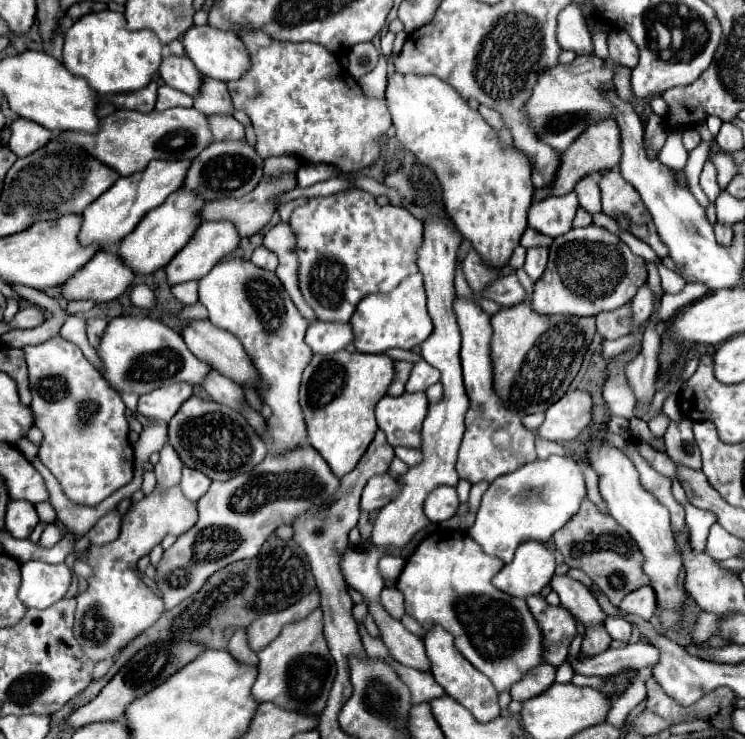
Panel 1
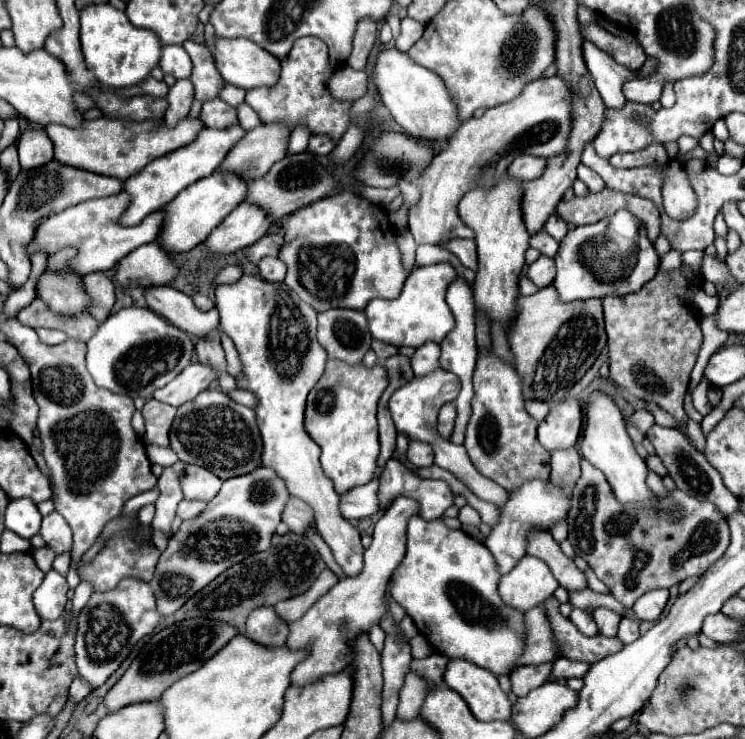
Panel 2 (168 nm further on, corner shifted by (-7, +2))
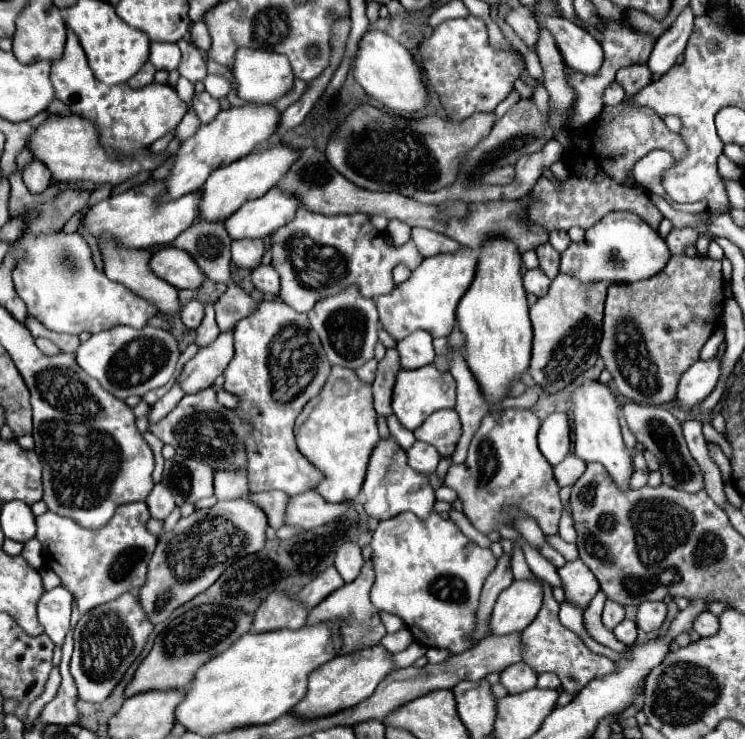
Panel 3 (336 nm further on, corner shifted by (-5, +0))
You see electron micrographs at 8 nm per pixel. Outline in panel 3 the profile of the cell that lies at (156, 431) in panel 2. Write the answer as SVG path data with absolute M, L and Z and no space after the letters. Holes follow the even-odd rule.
M175 384L159 402L155 402L153 404L153 410L151 410L151 416L149 416L149 422L153 424L153 422L159 422L161 418L165 418L165 414L169 414L177 404L179 404L179 400L183 398L185 394L183 394L183 390L181 390L181 386L179 384Z

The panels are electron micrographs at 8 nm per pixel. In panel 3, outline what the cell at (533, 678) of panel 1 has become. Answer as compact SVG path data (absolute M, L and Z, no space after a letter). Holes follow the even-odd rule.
M517 662L517 664L511 664L509 668L505 668L501 672L501 680L499 682L505 686L505 690L509 694L525 692L525 690L535 688L537 672L533 672L531 666L527 666L525 662Z

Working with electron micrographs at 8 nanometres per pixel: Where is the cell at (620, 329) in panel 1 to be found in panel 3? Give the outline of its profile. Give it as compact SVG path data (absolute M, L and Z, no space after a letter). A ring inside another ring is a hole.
M671 256L667 266L641 282L611 284L605 302L599 354L613 374L617 390L641 404L675 400L681 374L699 360L703 344L715 332L723 314L721 260Z

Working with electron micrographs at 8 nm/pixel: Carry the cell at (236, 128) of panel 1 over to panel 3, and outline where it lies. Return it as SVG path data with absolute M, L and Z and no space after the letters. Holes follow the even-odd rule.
M207 92L195 94L193 100L191 100L191 106L193 106L195 114L199 116L199 120L201 120L203 124L211 122L211 120L219 114L219 110L221 110L221 108L219 108L219 102L217 102L213 96L209 96Z

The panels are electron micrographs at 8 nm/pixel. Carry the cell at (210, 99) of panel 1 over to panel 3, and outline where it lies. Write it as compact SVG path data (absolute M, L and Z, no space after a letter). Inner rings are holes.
M187 40L177 42L177 46L181 48L181 54L183 54L181 64L179 64L181 76L185 76L187 80L191 80L193 84L205 80L205 76L207 76L207 64L205 64L205 58L203 58L203 52L195 44L191 44Z

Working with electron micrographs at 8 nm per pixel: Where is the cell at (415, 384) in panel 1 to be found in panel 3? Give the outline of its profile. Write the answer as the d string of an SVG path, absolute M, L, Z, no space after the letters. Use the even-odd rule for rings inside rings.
M417 330L409 334L409 338L403 338L397 342L397 350L401 356L401 368L405 370L415 370L419 366L425 366L433 362L435 350L431 344L431 334L425 334L425 330Z

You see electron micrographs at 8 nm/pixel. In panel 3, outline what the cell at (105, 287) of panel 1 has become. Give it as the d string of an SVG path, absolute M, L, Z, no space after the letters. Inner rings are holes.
M165 248L153 254L151 270L175 288L199 288L205 280L205 272L197 266L189 252L179 248Z

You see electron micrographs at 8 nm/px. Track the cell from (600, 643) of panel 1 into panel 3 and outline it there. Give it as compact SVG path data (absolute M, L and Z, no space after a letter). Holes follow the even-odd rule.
M607 600L605 608L603 608L603 624L605 624L605 628L613 630L623 618L625 618L625 608L619 606L613 600Z

